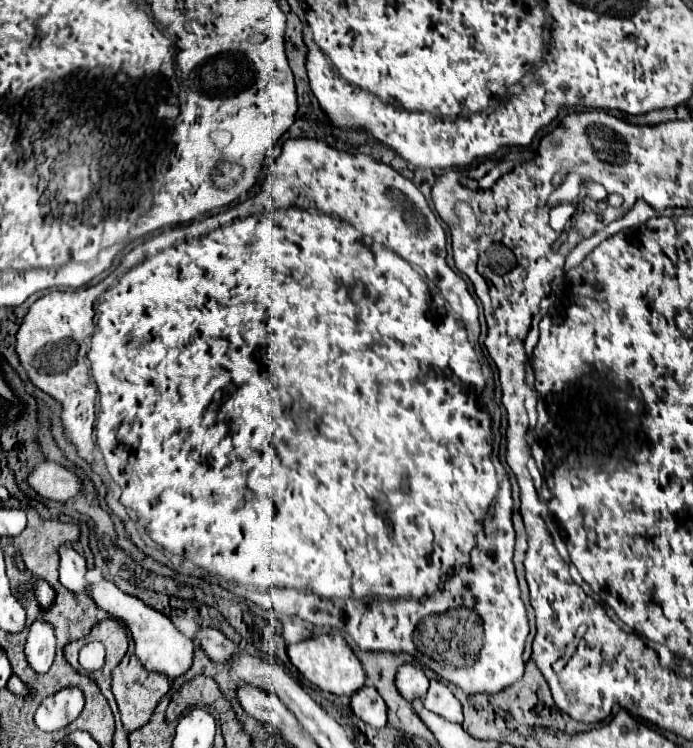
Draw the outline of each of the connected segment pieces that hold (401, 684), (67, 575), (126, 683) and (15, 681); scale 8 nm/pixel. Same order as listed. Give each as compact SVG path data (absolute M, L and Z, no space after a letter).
M404 664L396 674L396 690L408 702L420 700L428 690L428 678L420 668Z
M68 546L58 548L58 556L60 556L60 582L62 586L66 586L72 592L86 592L88 588L88 580L84 578L86 574L86 562L84 558L74 552Z
M131 639L129 641L128 650L124 656L124 660L118 664L118 668L112 672L112 692L116 696L116 700L120 702L120 708L124 710L124 726L128 732L134 732L138 728L142 728L150 716L154 714L154 708L158 706L158 702L162 700L162 696L170 690L170 682L166 676L156 676L152 672L148 672L140 660L136 658L135 644Z
M15 674L11 676L6 688L18 696L28 696L30 693L30 689Z

